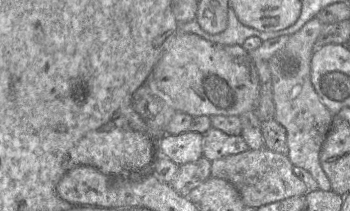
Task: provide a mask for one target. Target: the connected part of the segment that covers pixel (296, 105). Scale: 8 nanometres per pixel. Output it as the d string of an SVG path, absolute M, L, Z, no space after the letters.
M318 18L309 20L296 33L289 36L286 44L268 61L272 77L274 118L286 130L287 157L293 166L307 170L323 191L332 189L331 183L320 165L320 151L329 132L334 115L321 102L311 82L311 57L316 40L324 25Z

